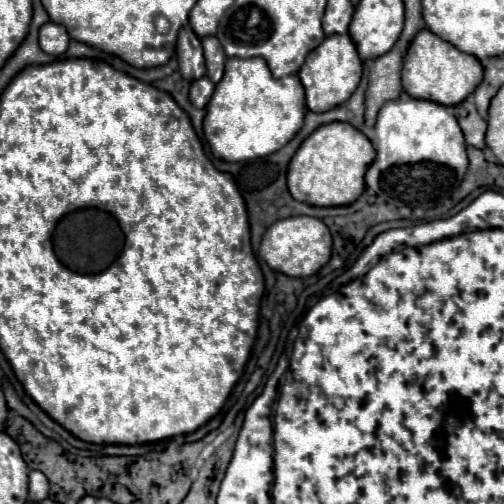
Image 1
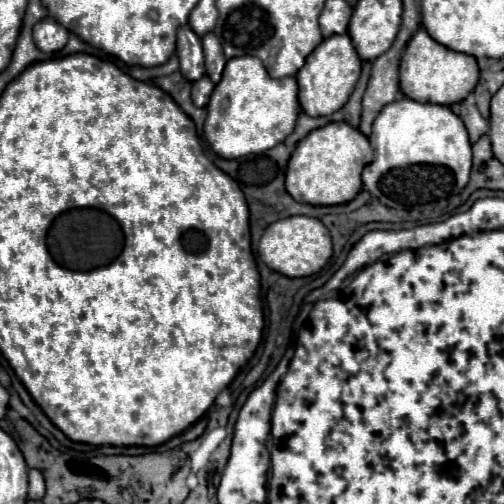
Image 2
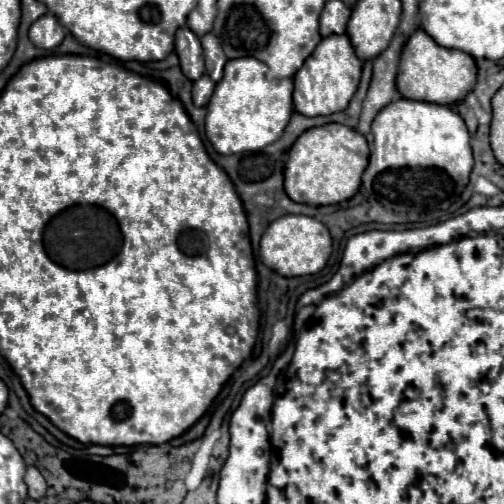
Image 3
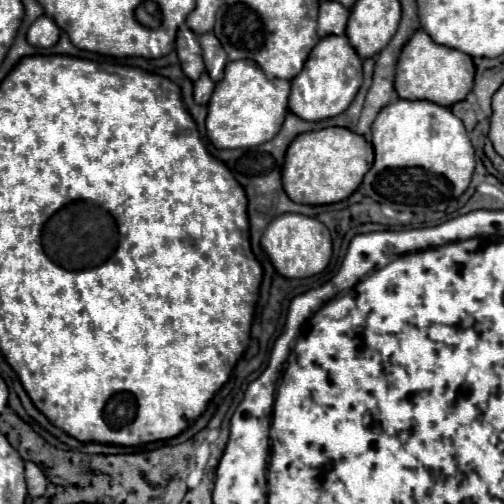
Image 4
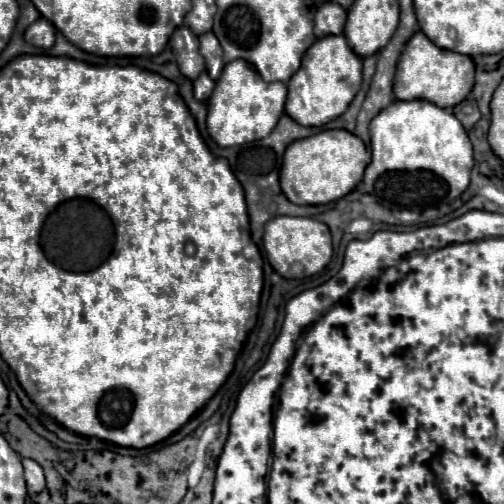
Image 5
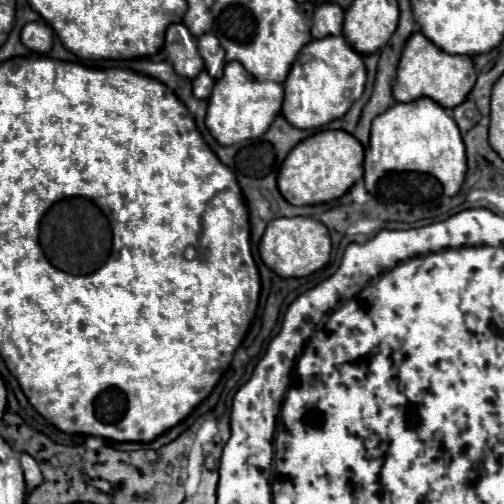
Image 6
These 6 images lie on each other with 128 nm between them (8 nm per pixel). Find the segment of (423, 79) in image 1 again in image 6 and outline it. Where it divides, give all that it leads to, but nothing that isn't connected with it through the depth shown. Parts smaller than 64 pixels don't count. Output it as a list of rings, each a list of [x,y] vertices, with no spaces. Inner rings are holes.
[[[416,32],[408,38],[404,46],[398,64],[396,86],[392,88],[392,92],[398,102],[412,102],[426,96],[444,108],[454,108],[466,100],[474,82],[476,82],[476,70],[470,56],[452,56],[436,48],[422,32]]]

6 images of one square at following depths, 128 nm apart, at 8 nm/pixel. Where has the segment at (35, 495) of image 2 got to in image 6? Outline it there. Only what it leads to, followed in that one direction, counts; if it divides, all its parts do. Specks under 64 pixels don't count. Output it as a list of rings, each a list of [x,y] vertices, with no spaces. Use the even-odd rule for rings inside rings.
[[[20,454],[20,466],[24,470],[26,488],[28,488],[28,492],[32,492],[36,486],[42,484],[42,472],[38,468],[38,462],[28,454]]]

